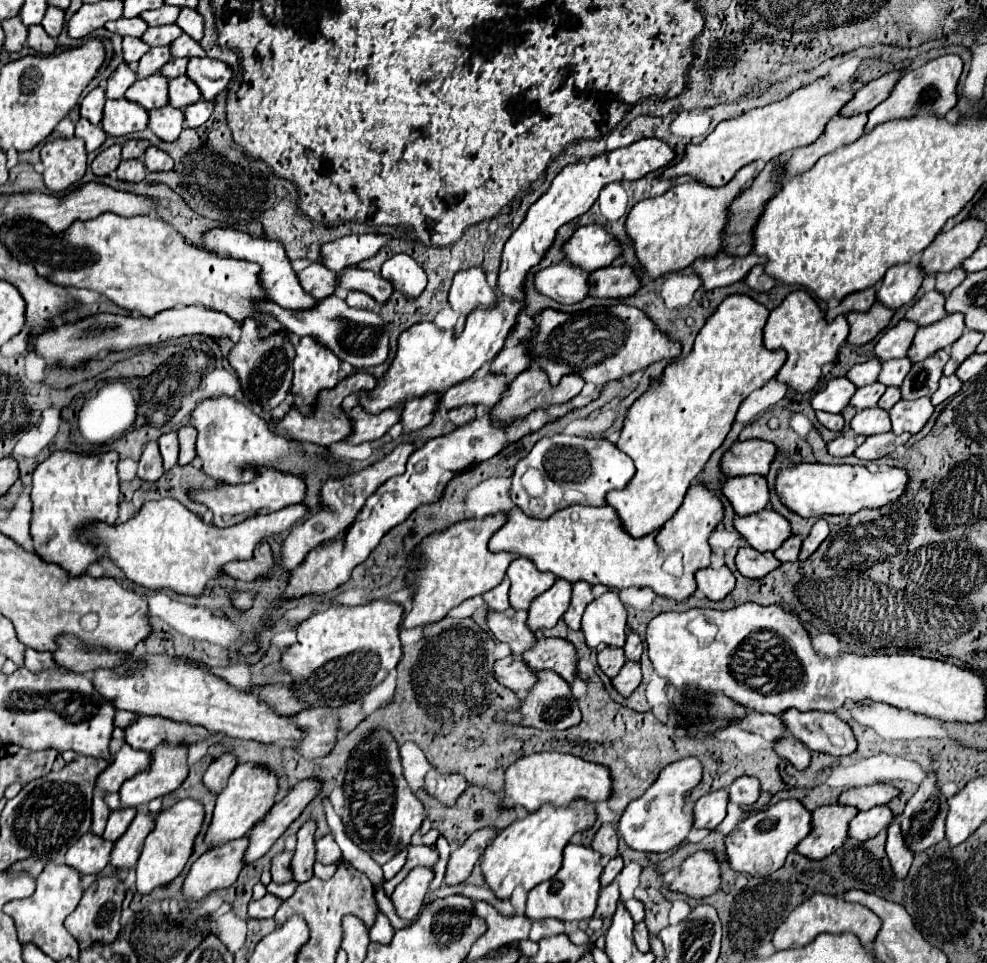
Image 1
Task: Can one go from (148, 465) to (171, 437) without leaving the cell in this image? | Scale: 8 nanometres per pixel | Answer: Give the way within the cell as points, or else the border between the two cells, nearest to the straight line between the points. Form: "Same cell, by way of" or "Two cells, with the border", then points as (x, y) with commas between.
Two cells, with the border (157, 441), (160, 448), (161, 456), (163, 457), (164, 471)

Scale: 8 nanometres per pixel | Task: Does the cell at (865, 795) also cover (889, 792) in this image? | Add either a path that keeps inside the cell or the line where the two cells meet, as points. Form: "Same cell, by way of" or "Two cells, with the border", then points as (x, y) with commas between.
Same cell, by way of (878, 795)

